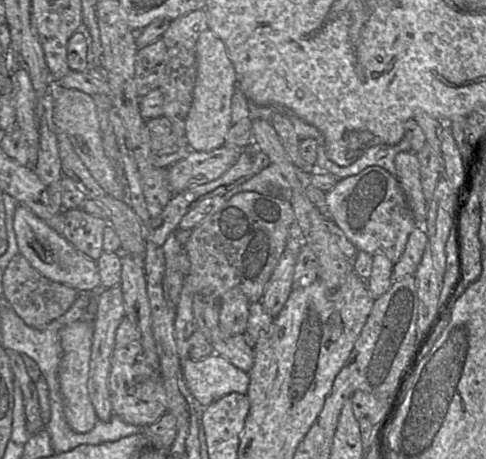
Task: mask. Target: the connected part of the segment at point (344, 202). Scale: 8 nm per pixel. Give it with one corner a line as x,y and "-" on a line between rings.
379,166
367,167
357,175
339,179
336,186
331,191
326,192
325,201
332,220
359,251
365,251
372,256
378,253
384,254
394,264
398,262
416,223
399,181
394,175

